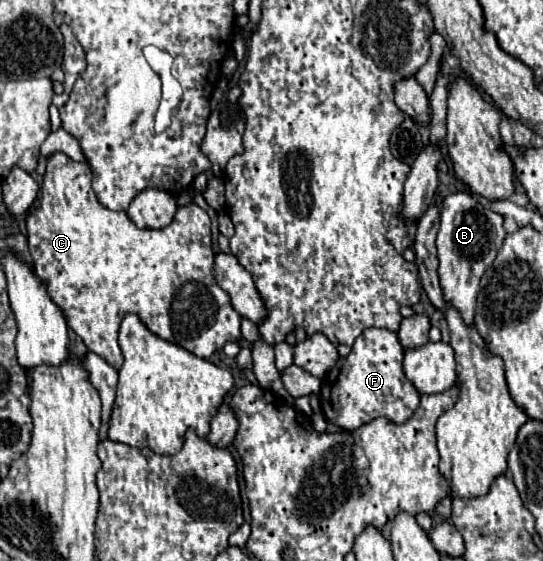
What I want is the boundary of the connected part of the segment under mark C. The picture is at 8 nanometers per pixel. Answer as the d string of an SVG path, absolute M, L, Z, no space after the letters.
M55 153L47 161L47 173L41 185L41 207L27 215L27 239L35 273L47 285L47 293L55 305L65 313L67 325L85 341L89 351L97 353L115 369L123 365L117 331L125 313L135 313L151 333L203 359L223 349L227 341L241 337L241 317L235 313L227 293L213 279L209 215L195 203L181 207L163 229L139 229L127 213L109 211L99 203L91 189L87 163L77 163L63 153Z

